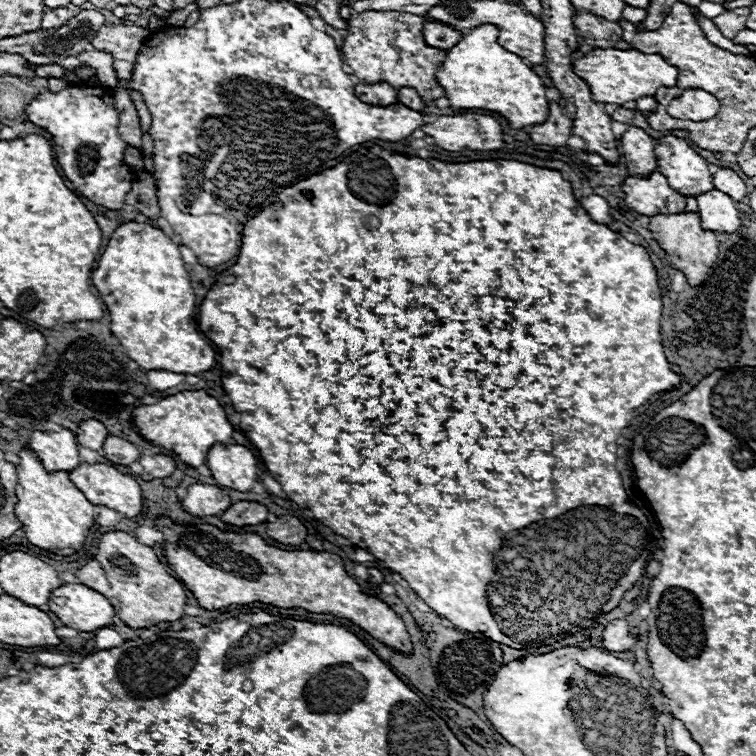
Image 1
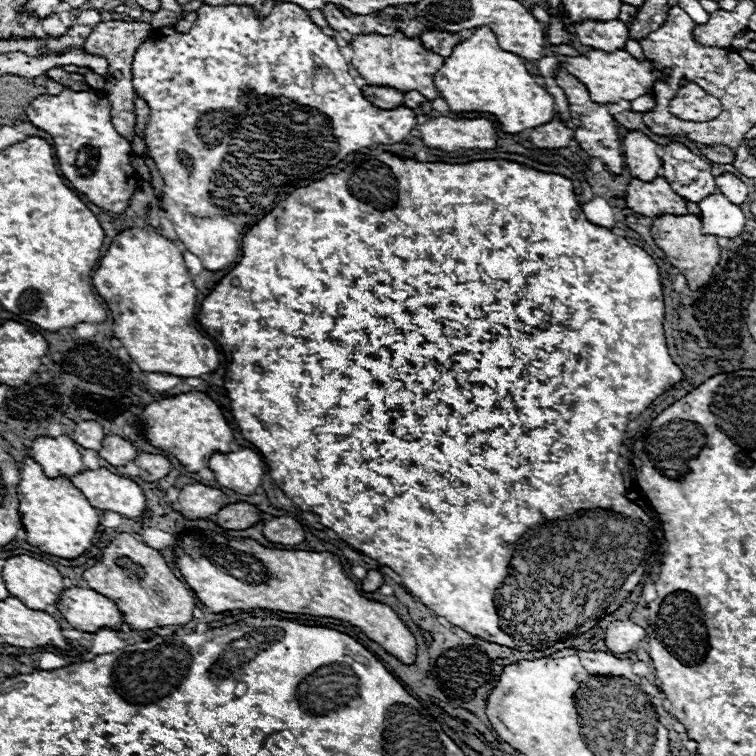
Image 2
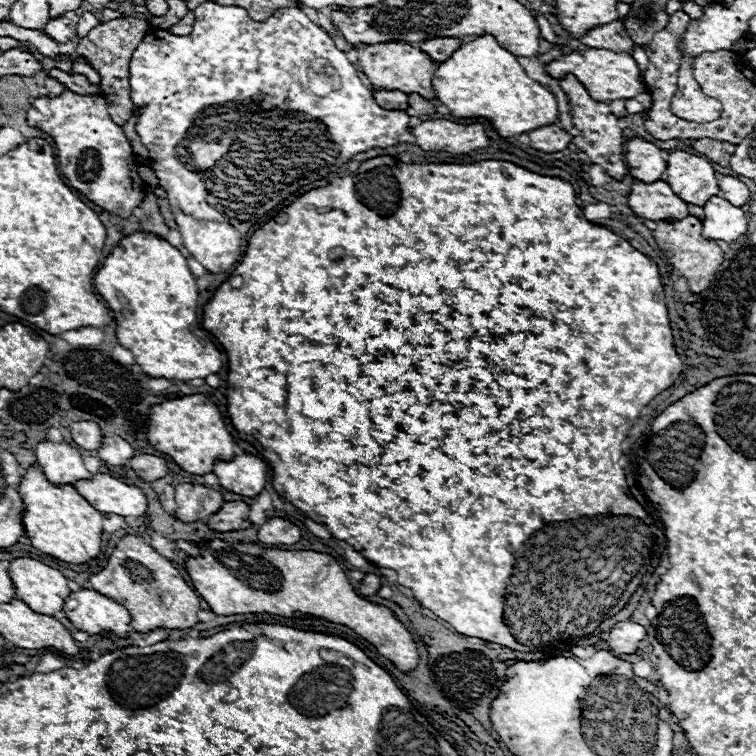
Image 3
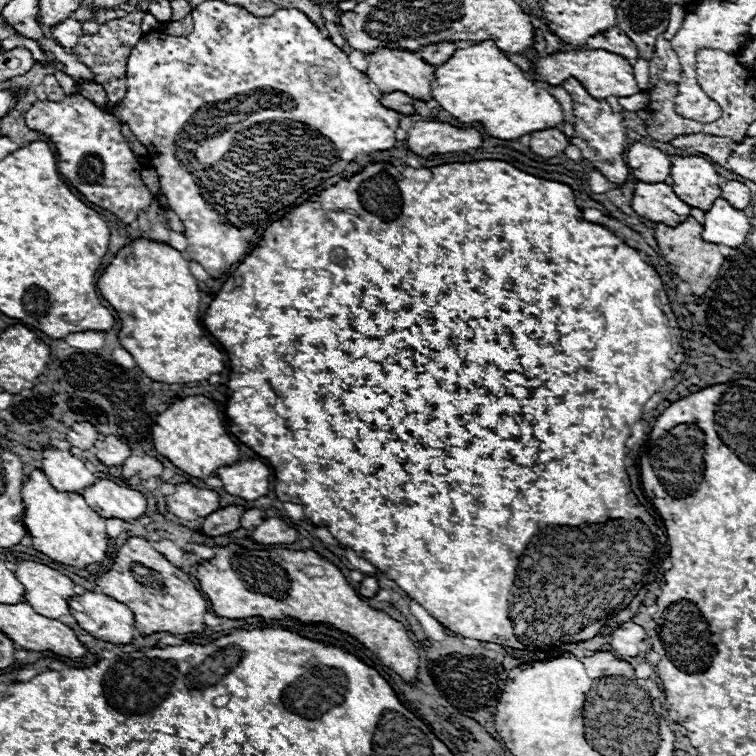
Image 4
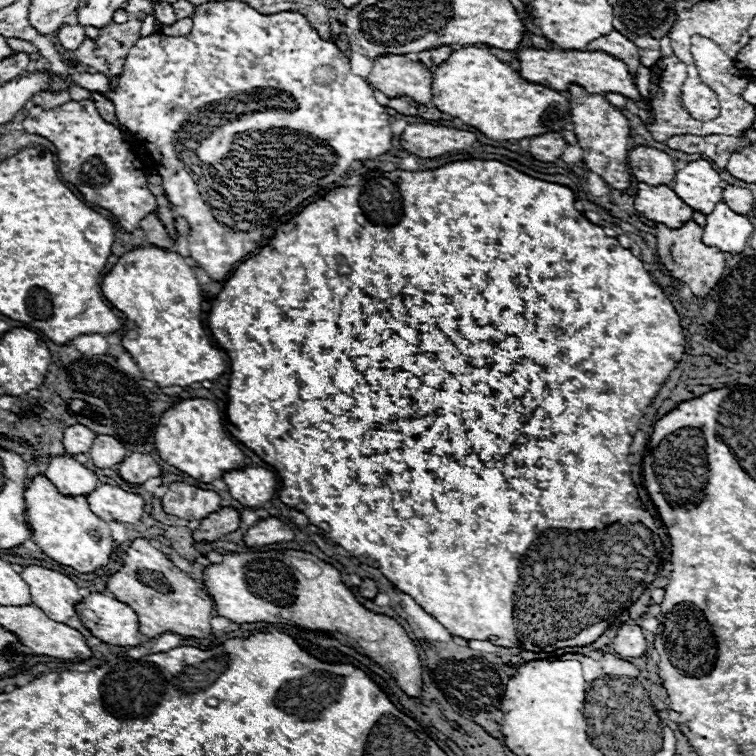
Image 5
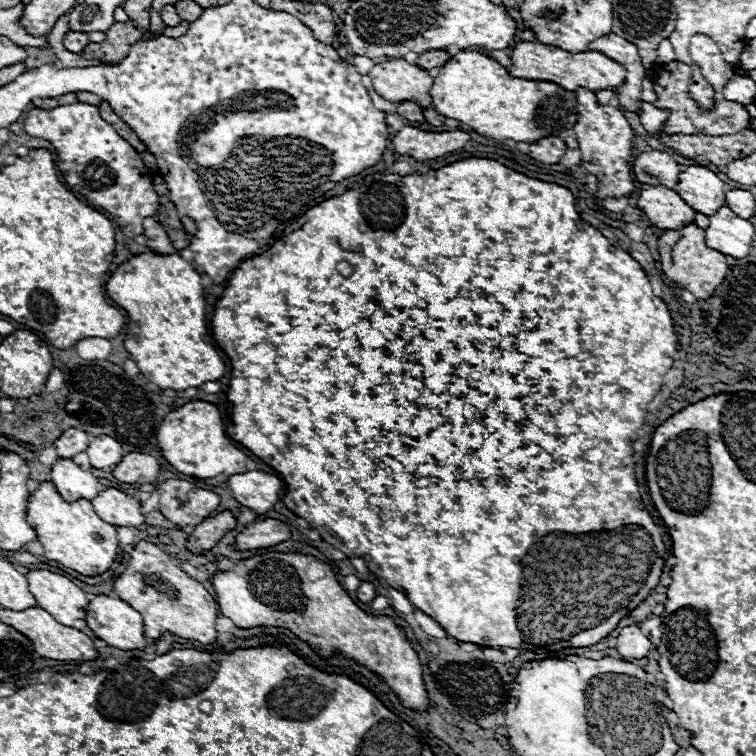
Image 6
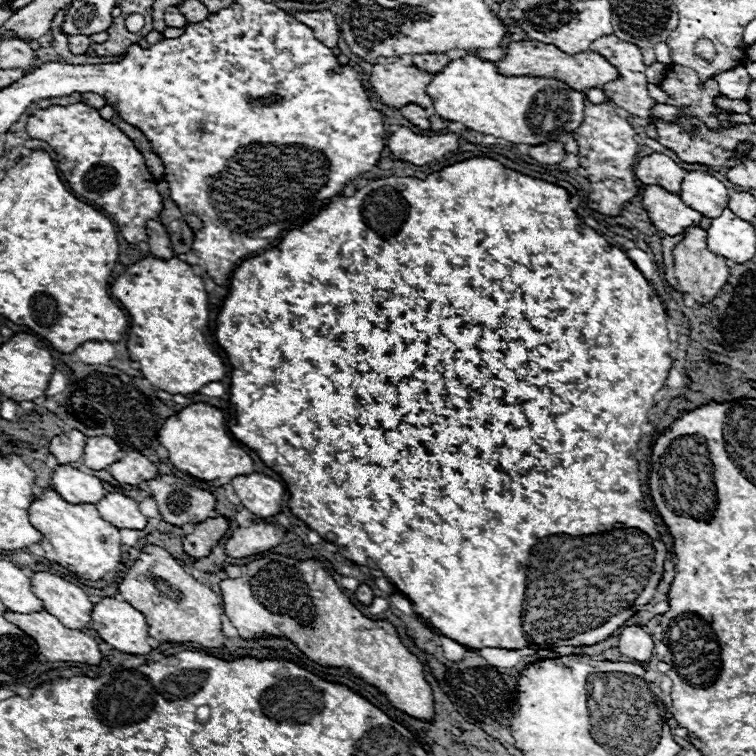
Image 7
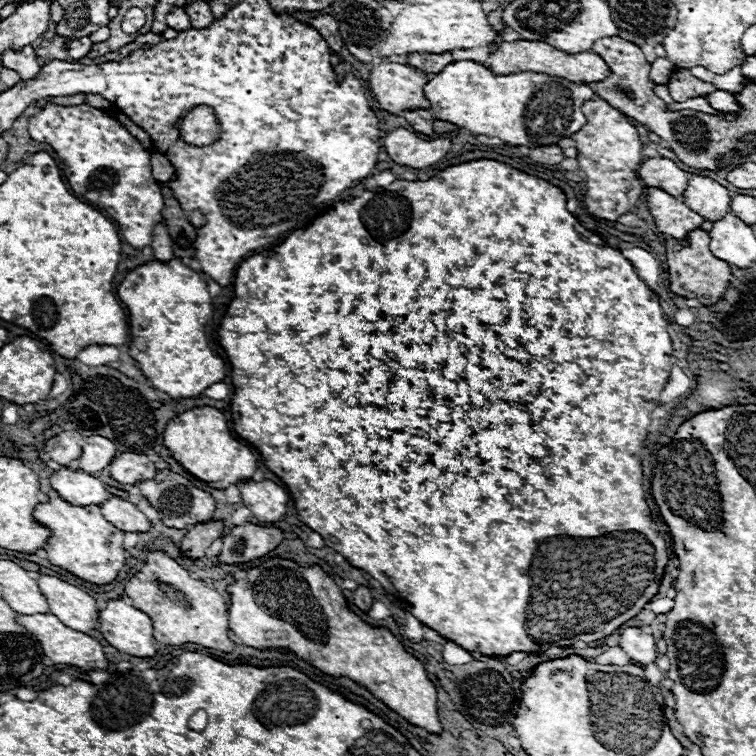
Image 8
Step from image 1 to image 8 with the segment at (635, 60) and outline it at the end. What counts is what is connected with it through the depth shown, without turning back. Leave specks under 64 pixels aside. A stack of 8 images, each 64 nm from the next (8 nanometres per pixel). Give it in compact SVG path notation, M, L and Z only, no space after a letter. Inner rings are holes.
M516 40L516 42L500 42L496 50L488 56L488 60L480 62L486 68L492 68L496 74L514 74L514 72L542 72L548 76L560 76L576 84L592 84L596 80L604 80L610 70L604 60L594 52L580 52L580 54L566 54L556 50L546 42L532 42L532 40Z

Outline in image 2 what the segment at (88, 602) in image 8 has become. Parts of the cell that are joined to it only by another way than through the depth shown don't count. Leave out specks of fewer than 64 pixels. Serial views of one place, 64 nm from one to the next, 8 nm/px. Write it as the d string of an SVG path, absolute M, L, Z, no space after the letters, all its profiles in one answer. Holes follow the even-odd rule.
M30 556L8 558L2 566L2 578L12 596L40 612L46 612L48 606L56 606L60 592L66 590L64 578L54 566Z

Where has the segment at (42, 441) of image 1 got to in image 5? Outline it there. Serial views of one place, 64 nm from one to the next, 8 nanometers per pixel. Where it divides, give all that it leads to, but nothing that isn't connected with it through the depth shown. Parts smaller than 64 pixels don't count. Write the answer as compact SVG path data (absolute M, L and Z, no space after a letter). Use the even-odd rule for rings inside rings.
M72 456L52 458L46 470L46 478L58 488L60 494L66 496L86 496L98 486L98 476L76 462Z

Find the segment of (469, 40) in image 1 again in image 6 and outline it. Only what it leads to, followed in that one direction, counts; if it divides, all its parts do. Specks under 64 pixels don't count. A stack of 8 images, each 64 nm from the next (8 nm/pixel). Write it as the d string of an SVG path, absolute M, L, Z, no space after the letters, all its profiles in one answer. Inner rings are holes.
M472 50L458 52L438 70L430 96L438 114L460 120L478 134L494 140L532 144L546 138L548 132L560 136L560 128L570 130L578 120L578 100L574 92L564 90L556 82L512 78L502 64ZM536 112L540 112L540 116L536 116Z

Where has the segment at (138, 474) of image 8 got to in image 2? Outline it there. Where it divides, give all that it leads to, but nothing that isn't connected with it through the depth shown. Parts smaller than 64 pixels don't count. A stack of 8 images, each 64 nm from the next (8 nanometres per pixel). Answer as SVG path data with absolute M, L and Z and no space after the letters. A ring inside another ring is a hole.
M138 454L136 456L136 466L140 468L140 478L146 482L158 482L160 478L168 476L168 472L172 470L172 464L166 456L160 454Z

